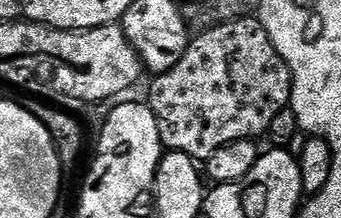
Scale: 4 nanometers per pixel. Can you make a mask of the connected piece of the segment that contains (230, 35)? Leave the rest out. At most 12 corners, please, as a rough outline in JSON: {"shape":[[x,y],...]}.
{"shape":[[259,16],[197,32],[146,101],[161,146],[288,146],[292,72]]}

